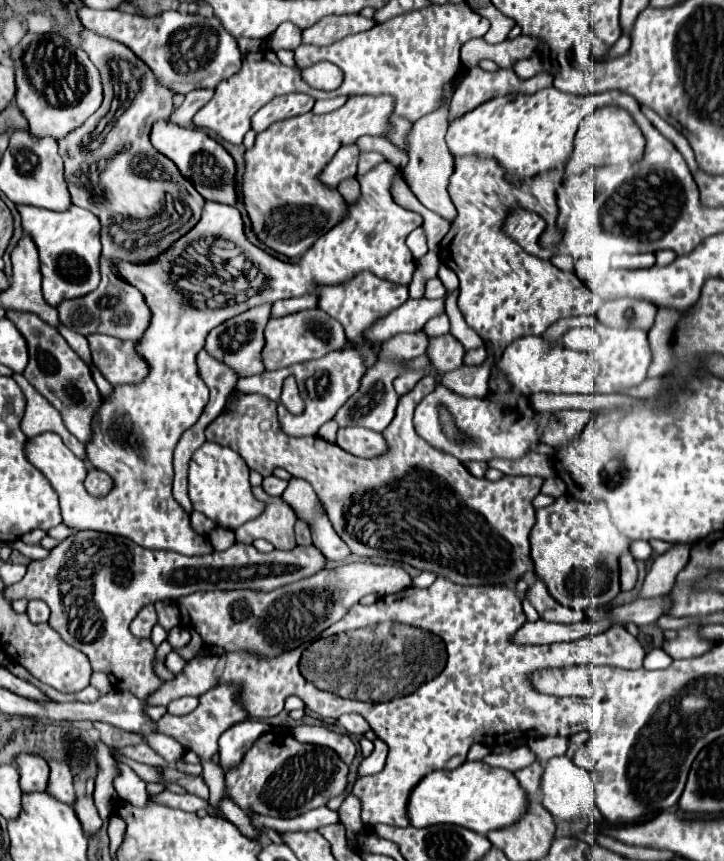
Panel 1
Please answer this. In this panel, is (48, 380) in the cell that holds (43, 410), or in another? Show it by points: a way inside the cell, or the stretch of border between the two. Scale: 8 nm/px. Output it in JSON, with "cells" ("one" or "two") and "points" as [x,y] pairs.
{"cells":"two","points":[[23,374],[24,378],[58,410],[64,426],[85,445]]}

